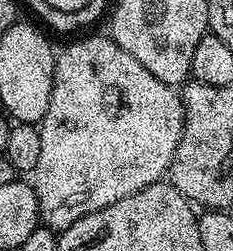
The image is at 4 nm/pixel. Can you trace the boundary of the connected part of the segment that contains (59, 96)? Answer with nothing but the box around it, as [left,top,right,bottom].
[30,36,184,231]

